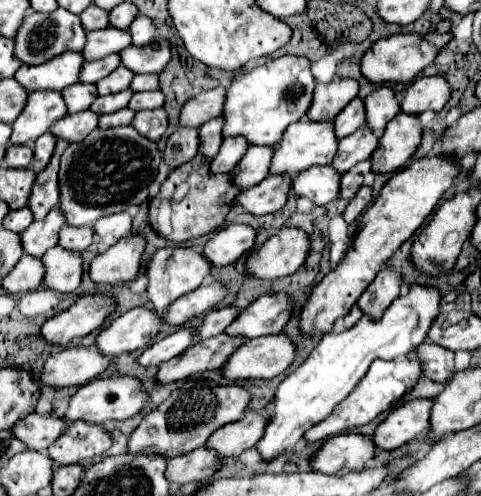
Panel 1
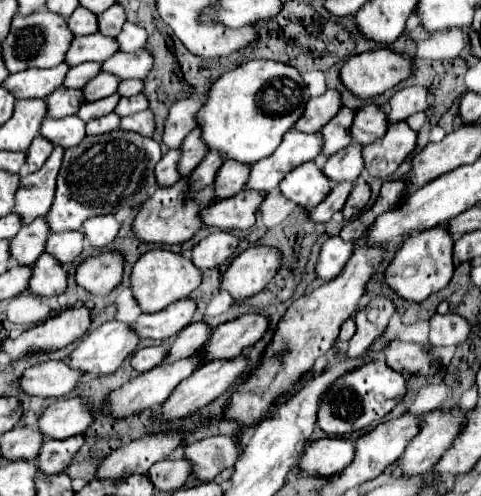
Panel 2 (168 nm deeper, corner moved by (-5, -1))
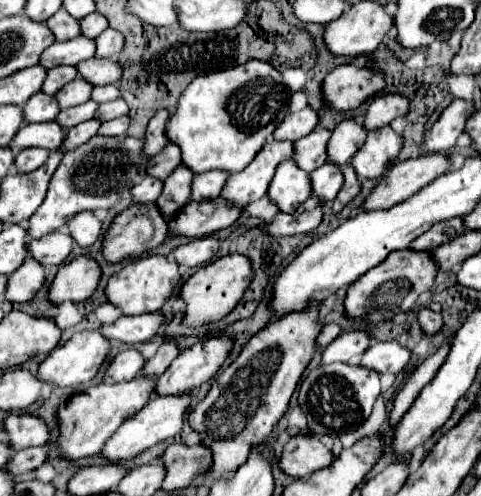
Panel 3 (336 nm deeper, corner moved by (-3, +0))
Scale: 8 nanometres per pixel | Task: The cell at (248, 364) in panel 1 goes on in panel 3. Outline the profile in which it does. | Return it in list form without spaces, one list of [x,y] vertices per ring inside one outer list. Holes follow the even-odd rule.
[[[154,393],[152,399],[142,407],[142,411],[138,411],[132,419],[128,419],[114,435],[112,439],[108,439],[108,443],[104,445],[102,453],[104,457],[108,457],[108,461],[120,461],[120,459],[130,459],[136,457],[138,453],[146,451],[148,447],[172,439],[176,433],[182,431],[184,421],[182,417],[188,413],[190,403],[192,403],[194,395],[192,393],[182,393],[182,395],[158,395]]]

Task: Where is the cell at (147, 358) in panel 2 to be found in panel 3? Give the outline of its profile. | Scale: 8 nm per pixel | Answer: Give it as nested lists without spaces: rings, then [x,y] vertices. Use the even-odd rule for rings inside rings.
[[[126,349],[120,351],[108,365],[106,371],[106,383],[122,383],[122,381],[130,381],[134,379],[146,365],[146,359],[142,357],[140,351],[136,349]]]

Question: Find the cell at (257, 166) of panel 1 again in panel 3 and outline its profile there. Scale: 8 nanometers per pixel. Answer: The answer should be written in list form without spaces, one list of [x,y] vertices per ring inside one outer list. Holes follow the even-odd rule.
[[[208,171],[204,175],[196,175],[196,179],[192,181],[192,199],[208,201],[220,197],[228,177],[230,177],[228,171]]]

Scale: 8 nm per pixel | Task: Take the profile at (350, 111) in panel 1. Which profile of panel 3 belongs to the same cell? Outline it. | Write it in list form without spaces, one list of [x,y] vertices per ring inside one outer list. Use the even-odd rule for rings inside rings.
[[[316,127],[310,135],[298,139],[296,155],[294,155],[296,163],[300,163],[300,167],[304,167],[304,171],[308,171],[308,173],[312,173],[316,167],[324,165],[328,159],[326,149],[328,149],[330,137],[332,137],[332,131]]]

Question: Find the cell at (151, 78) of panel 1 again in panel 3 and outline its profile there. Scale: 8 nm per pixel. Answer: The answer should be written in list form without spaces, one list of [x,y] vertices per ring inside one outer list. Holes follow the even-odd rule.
[[[116,83],[104,85],[104,87],[94,87],[94,91],[92,91],[92,101],[96,101],[96,103],[108,103],[108,101],[114,101],[116,97],[120,97],[120,87]]]

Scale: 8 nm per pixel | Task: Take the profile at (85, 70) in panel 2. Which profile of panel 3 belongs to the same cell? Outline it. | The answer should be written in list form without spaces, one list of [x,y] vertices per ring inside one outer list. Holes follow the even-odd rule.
[[[54,67],[54,69],[48,71],[48,79],[44,81],[42,91],[54,95],[56,91],[60,91],[60,87],[64,87],[66,83],[70,83],[76,75],[78,75],[76,67]]]

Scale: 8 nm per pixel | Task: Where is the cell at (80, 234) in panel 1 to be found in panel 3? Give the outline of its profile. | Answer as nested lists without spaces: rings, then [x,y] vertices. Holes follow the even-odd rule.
[[[54,231],[28,241],[28,251],[40,265],[62,265],[72,251],[72,237],[66,231]]]

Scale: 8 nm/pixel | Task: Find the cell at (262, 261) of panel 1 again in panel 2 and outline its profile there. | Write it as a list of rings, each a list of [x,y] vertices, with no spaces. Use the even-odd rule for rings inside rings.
[[[252,246],[238,254],[220,278],[220,290],[228,292],[236,302],[264,290],[282,264],[282,254],[274,248]]]

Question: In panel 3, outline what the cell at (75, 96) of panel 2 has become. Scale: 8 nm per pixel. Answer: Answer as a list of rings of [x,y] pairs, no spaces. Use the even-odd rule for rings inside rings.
[[[36,93],[32,99],[24,105],[24,121],[26,123],[42,123],[52,121],[60,113],[60,105],[56,103],[56,97],[46,93]]]

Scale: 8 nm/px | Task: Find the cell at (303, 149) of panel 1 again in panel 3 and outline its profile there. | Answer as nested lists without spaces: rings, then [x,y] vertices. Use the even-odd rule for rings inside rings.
[[[270,139],[264,145],[264,149],[260,151],[260,155],[256,155],[256,159],[246,169],[230,175],[228,183],[224,185],[222,197],[228,201],[234,201],[240,207],[264,197],[276,167],[282,161],[292,159],[294,153],[296,153],[296,149],[294,149],[292,141]]]

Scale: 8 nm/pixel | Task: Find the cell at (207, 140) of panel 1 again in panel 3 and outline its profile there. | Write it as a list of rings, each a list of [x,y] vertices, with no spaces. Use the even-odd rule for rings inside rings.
[[[168,143],[162,153],[150,157],[150,161],[146,163],[146,171],[164,181],[180,165],[180,161],[182,161],[180,147],[176,143]]]

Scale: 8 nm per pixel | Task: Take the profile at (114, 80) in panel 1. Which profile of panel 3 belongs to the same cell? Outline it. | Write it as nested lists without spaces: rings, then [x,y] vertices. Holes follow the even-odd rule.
[[[76,77],[72,83],[64,85],[58,93],[56,93],[56,101],[60,103],[60,107],[74,107],[74,105],[82,105],[92,97],[92,89],[94,85],[88,83],[82,77]]]

